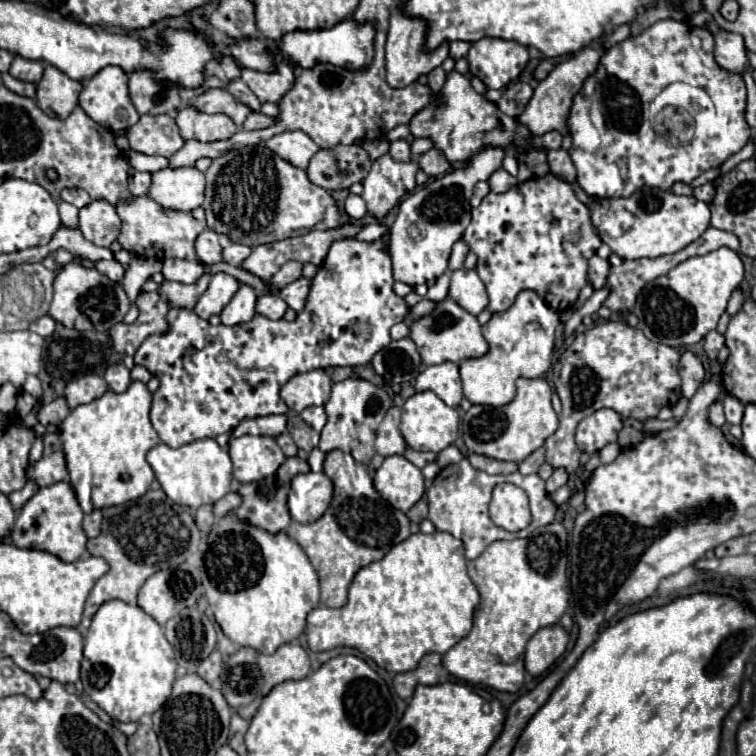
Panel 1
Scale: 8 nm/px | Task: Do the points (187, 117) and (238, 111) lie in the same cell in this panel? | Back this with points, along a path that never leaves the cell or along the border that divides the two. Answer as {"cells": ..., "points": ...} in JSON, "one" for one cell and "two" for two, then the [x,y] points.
{"cells":"two","points":[[192,104],[208,114],[226,114],[226,116],[229,116],[234,121],[238,130]]}

